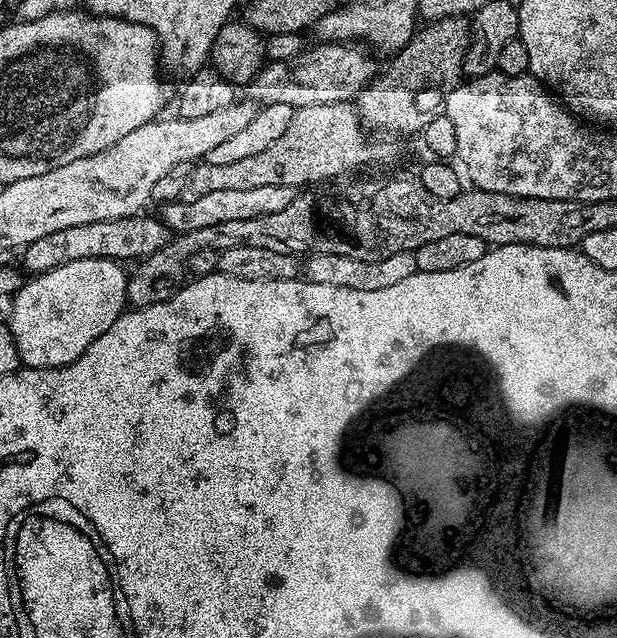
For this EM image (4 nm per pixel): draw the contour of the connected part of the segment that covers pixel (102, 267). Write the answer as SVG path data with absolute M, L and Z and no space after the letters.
M83 260L82 262L66 262L66 266L58 266L49 272L33 275L16 295L11 297L12 320L10 327L14 334L14 342L18 346L21 365L25 368L65 368L74 362L94 342L94 338L102 338L110 326L126 310L128 304L128 277L121 265L114 260Z

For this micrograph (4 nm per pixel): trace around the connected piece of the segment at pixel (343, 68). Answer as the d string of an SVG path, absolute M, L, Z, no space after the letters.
M320 42L317 45L317 48L305 47L292 60L265 63L255 79L245 85L245 99L262 106L285 104L293 110L355 101L377 75L375 62L363 52L363 47L352 42Z

